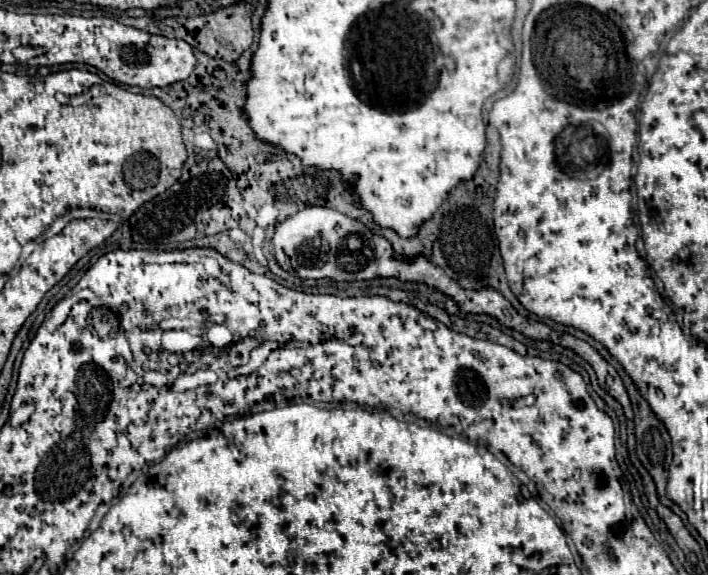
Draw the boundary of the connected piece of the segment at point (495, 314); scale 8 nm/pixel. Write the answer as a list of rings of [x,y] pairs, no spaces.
[[[311,206],[297,212],[293,218],[279,222],[275,226],[271,244],[273,244],[273,254],[277,264],[283,270],[293,268],[295,276],[301,280],[329,278],[335,282],[355,282],[355,280],[373,280],[373,278],[399,278],[403,282],[421,282],[453,298],[463,314],[487,314],[497,322],[501,322],[503,326],[513,328],[531,340],[547,340],[547,336],[553,334],[553,330],[547,328],[545,324],[535,320],[531,322],[529,318],[519,316],[517,310],[501,296],[501,292],[493,288],[483,288],[481,292],[465,292],[463,288],[459,288],[455,280],[445,276],[441,268],[429,264],[427,258],[419,256],[413,262],[401,260],[383,236],[371,234],[371,230],[361,222],[355,222],[331,208]]]

